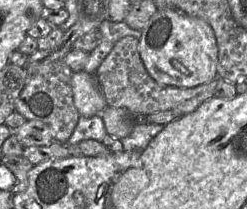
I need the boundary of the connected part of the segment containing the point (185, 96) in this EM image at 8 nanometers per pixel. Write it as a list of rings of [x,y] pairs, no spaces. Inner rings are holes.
[[[126,36],[118,40],[96,71],[96,78],[108,107],[124,108],[141,119],[156,112],[173,110],[180,116],[195,111],[215,95],[217,78],[193,88],[158,84],[147,72],[138,50],[138,39]]]

